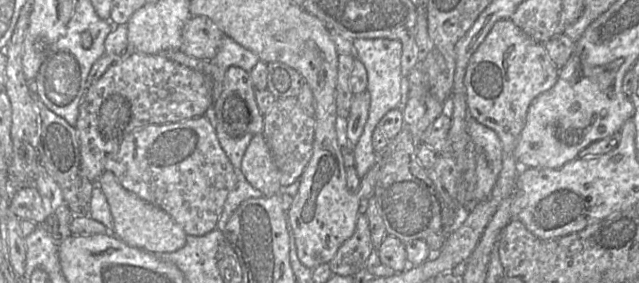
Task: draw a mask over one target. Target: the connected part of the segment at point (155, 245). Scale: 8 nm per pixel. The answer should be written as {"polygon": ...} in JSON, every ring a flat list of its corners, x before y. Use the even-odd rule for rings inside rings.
{"polygon":[[104,170,98,186,105,195,114,219,112,234,128,244,151,253,170,253,185,246,187,234,173,218,158,206,126,190,111,171]]}

